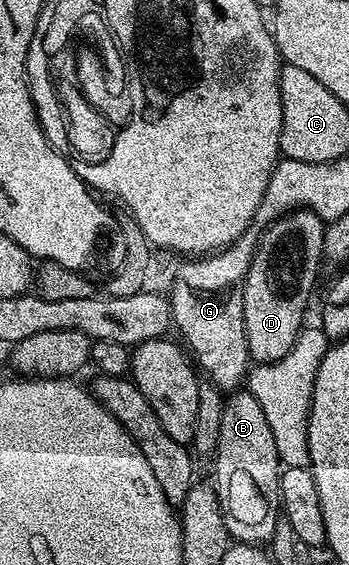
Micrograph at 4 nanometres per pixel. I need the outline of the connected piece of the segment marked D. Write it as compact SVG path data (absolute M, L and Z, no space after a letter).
M300 208L275 219L258 235L255 255L249 264L247 279L243 281L245 336L256 363L285 356L285 352L293 348L299 331L304 329L303 313L319 274L319 262L324 261L324 229L325 223L314 212Z

